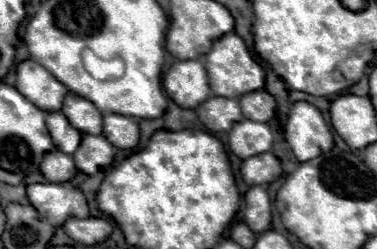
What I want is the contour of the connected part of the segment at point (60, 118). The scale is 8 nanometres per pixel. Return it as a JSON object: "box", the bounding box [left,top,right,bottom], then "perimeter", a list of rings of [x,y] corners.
{"box":[47,112,81,154],"perimeter":[[[49,112],[47,128],[49,128],[49,134],[51,134],[57,150],[61,150],[65,154],[73,154],[77,150],[77,146],[81,142],[81,132],[77,132],[77,128],[73,128],[69,124],[69,120],[65,120],[63,112]]]}

